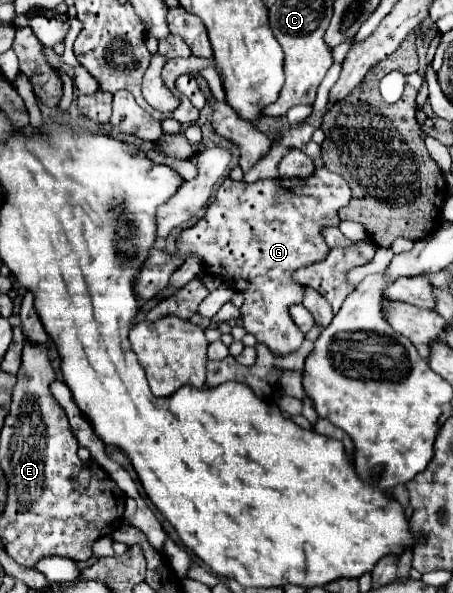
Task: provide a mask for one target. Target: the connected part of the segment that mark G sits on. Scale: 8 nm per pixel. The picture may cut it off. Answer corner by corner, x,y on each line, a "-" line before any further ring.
326,167
304,179
262,179
244,183
228,177
218,187
206,215
194,227
180,233
176,255
168,255
156,247
150,251
148,261
134,281
136,295
140,301
158,295
168,285
174,269
178,269
190,253
196,253
202,263
208,265
210,273
224,277
234,290
244,291
240,313
246,331
252,333
258,343
268,345
274,355
288,355
304,341
304,333
294,325
288,313
290,305
302,303
302,287
290,287
292,273
302,265
326,257
328,245
320,229
324,225
338,225
338,209
348,201
348,183

